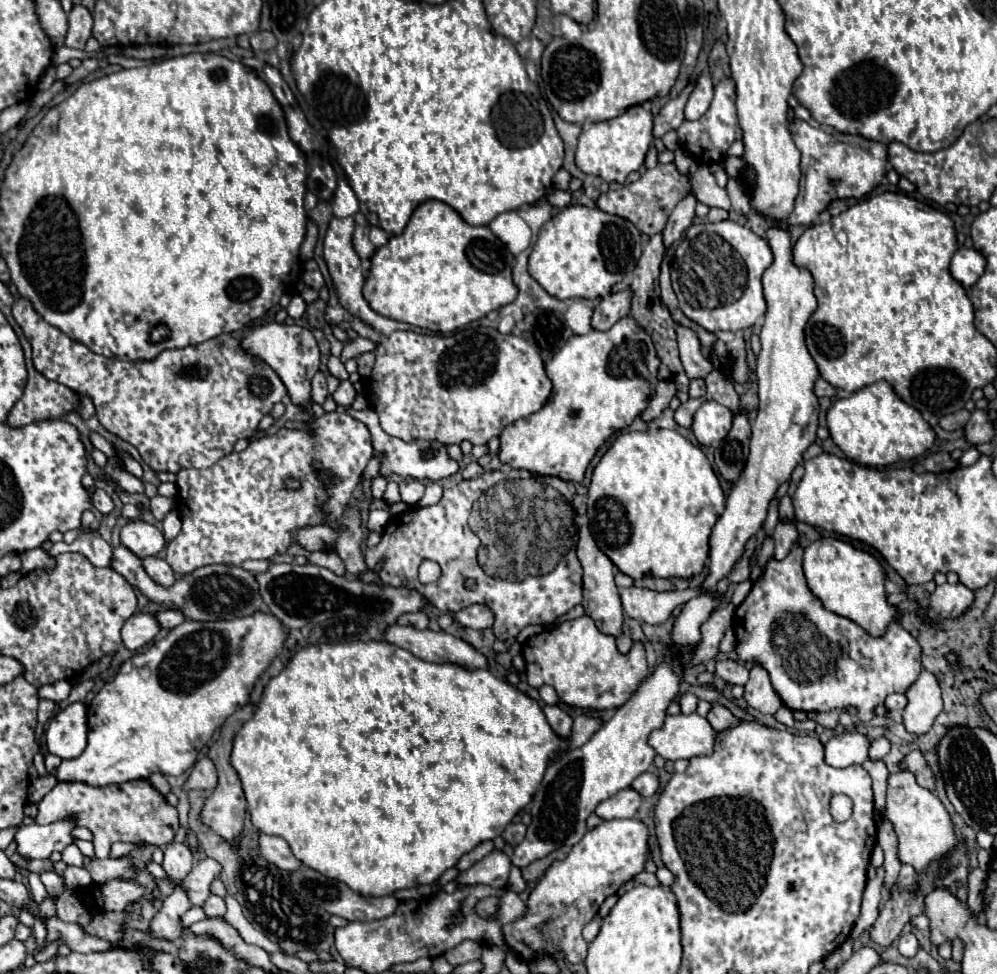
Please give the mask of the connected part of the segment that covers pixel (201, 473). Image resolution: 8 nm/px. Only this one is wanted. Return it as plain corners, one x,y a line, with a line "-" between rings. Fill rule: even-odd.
324,413
322,417
316,417
312,421
306,423
306,429
280,429
276,435
268,435
262,439
252,439
250,445
242,451
242,453
230,453
224,455
216,465
208,467
208,469
182,469
176,475
176,485
178,485
178,499
176,499
176,511
180,515
182,521
182,531
178,533
176,539
172,539
166,547
166,561
172,567
172,571
180,577
194,573
196,569
204,567
204,565
212,565
212,563
224,563
224,565
242,565
242,561
248,559
270,559
276,553
286,553
288,547
296,541
296,531
302,527
310,527
310,525
328,525
332,521
338,521
344,511
348,509
348,503
352,499
352,491
354,487
360,483
362,479
362,471
366,469
366,463
372,459
372,439
370,439
370,431
368,427
364,427
364,423
352,419
348,413
-
288,479
298,479
300,481
300,489
288,489
286,481

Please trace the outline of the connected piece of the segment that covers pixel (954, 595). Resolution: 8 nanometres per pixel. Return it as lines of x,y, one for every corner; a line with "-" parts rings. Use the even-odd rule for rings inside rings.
962,583
938,585
930,595
930,607
936,615
956,619
974,603
974,591

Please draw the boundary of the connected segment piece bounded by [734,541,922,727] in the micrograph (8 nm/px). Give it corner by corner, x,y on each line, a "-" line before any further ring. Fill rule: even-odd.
796,541
796,543
792,545
790,553
788,553
784,559
778,561
776,557
772,557
772,559
768,561
768,565
766,565
762,577
760,577
758,581
754,581
750,595
742,601
740,607
736,607
736,617
734,617
736,653
738,653
740,661
754,661
756,665
760,665
760,667
764,667
764,669
768,671
770,681
772,681
772,687
776,689
776,693
780,695
780,699
784,701
786,707
790,707
790,709
800,709
800,711
830,711
830,709
840,709
840,711
842,711
842,713
840,713
840,723
842,723
844,727
870,721
870,719
874,717
874,707
876,707
876,705
884,703
884,699
886,699
890,693
906,693
906,689
916,681
916,677
918,677
920,671
922,671
922,663
920,663
920,659
922,659
922,647
920,647
920,643
918,643
902,625
898,625
898,623
890,623
890,627
888,627
888,631
886,631
884,637
872,639
872,637
870,637
860,625
856,625
854,621
850,621
850,619
846,619
846,617
840,617
840,615
828,611
828,609
822,605
822,601
820,601
818,597
814,597
814,593
810,591
810,587
808,587
808,583
806,583
806,577
804,577
804,571
802,571
802,553
804,553
804,549
802,549
800,541
-
862,657
868,657
868,659
870,659
868,669
864,669
864,667
860,665
860,659
862,659
-
848,707
854,707
856,713
854,713
854,715
848,713
848,711
846,711

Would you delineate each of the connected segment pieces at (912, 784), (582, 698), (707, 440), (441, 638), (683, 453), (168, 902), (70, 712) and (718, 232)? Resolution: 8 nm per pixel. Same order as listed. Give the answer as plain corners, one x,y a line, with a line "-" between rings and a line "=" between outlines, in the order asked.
896,771
888,777
888,795
884,817
892,823
898,837
898,861
912,865
914,871
922,873
934,861
942,861
944,855
950,855
958,847
956,827
938,799
938,795
922,785
918,785
916,775
910,771
=
588,615
564,621
552,631
534,635
524,643
522,655
526,659
526,675
532,687
548,683
556,689
560,703
586,711
604,711
624,705
650,675
646,671
642,643
634,643
626,655
620,655
616,639
600,633
=
706,401
694,415
692,431
700,445
712,445
714,441
722,441
732,425
732,411
716,401
=
388,625
384,631
384,639
392,645
398,645
418,659
434,661
434,663
456,663
466,665
468,669
486,669
486,657
478,653
466,641
448,635
444,631
430,631
430,629
416,629
406,625
=
657,429
624,432
604,453
592,473
588,487
588,517
596,545
628,577
680,577
692,579
702,573
710,555
712,527
726,505
722,487
710,467
710,461
676,430
=
176,885
174,891
162,901
162,907
158,909
158,913
152,917
148,933
156,939
164,939
164,941
178,941
184,933
184,925
182,925
182,915
192,909
192,901
188,897
188,891
182,885
=
72,703
50,719
46,729
46,747
52,755
58,755
60,759
76,759
84,753
86,741
88,719
84,703
=
720,221
720,223
698,223
692,225
684,239
676,247
674,257
674,289
680,301
680,309
688,319
704,327
706,331
714,333
718,329
740,331
752,327
764,313
766,301
762,295
762,273
772,263
772,249
766,239
758,237
752,229
734,223
734,221

